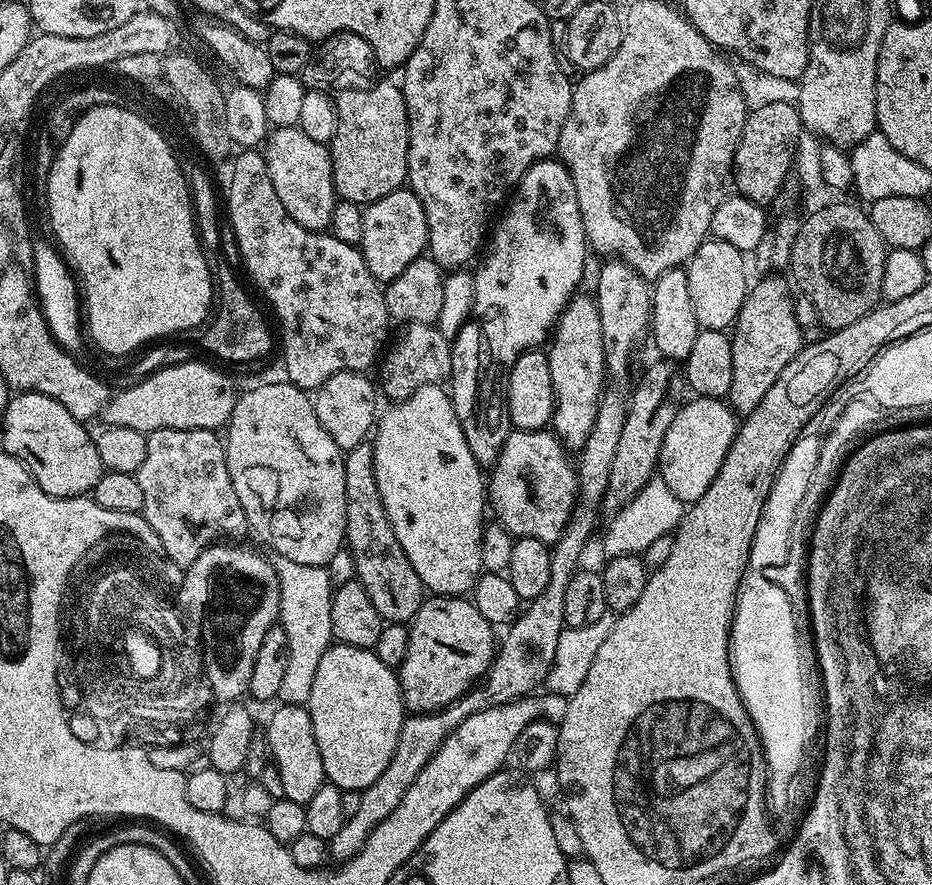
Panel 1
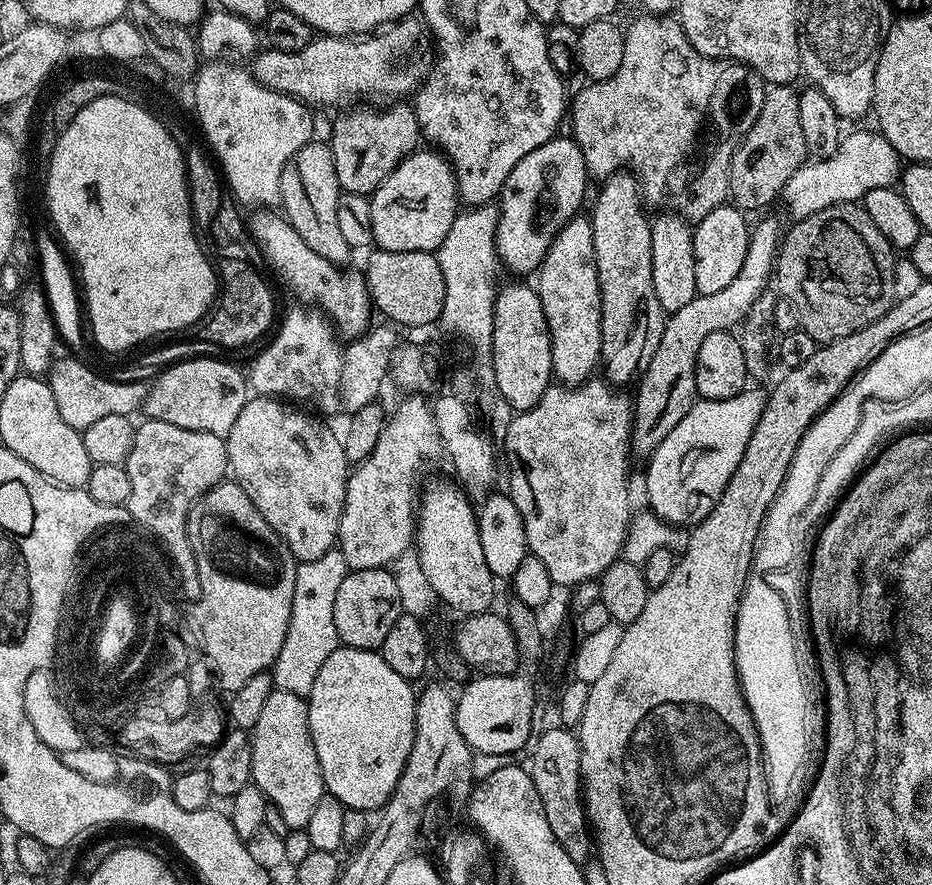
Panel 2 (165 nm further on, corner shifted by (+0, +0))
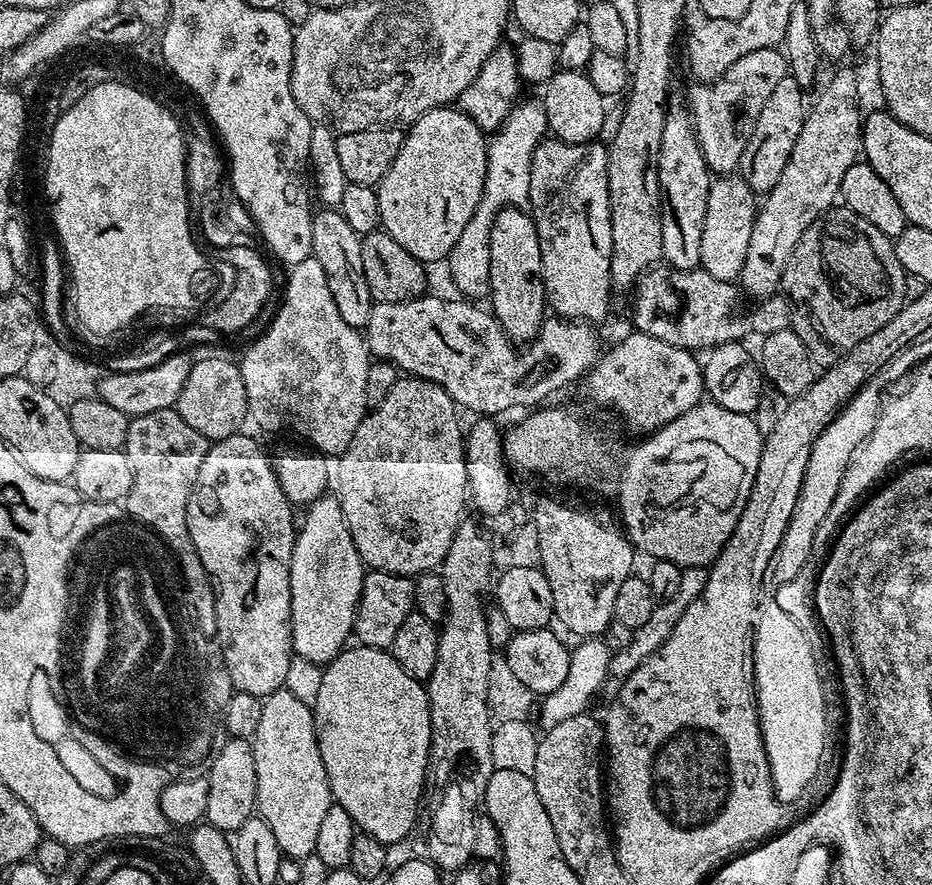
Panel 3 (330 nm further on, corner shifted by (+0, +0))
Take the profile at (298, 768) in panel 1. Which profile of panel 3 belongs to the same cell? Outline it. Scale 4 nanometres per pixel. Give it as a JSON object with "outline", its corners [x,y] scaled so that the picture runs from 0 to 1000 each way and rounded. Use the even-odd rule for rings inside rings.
{"outline":[[[306,776],[291,782],[282,788],[281,812],[277,816],[277,825],[268,833],[268,840],[273,847],[273,871],[277,875],[275,918],[290,933],[304,966],[314,974],[326,972],[339,960],[342,933],[350,915],[354,915],[358,906],[350,879],[350,866],[345,866],[345,852],[341,847],[339,810],[336,801],[322,793]]]}

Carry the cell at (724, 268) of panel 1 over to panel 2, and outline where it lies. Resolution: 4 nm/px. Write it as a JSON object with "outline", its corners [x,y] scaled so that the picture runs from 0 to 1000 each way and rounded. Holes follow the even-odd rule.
{"outline":[[[778,228],[773,234],[762,237],[758,246],[746,250],[742,272],[745,273],[745,319],[750,333],[770,332],[770,328],[779,328],[788,314],[792,314],[792,305],[800,296],[803,264],[799,241],[795,236]]]}

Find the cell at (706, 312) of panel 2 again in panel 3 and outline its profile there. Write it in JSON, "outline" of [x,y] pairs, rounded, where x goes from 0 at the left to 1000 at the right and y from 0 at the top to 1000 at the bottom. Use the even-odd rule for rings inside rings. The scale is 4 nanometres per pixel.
{"outline":[[[901,77],[880,104],[876,119],[866,123],[856,160],[848,173],[848,183],[830,210],[819,223],[811,241],[800,296],[794,306],[793,324],[811,339],[832,334],[838,329],[839,310],[852,278],[877,246],[898,229],[903,200],[925,176],[925,125],[923,127],[923,95],[914,77]]]}

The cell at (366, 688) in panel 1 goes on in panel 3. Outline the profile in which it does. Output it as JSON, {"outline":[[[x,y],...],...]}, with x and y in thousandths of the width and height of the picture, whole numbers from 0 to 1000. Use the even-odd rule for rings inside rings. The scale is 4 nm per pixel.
{"outline":[[[378,731],[364,737],[344,762],[344,775],[337,797],[341,847],[345,852],[345,866],[350,866],[357,905],[376,920],[387,941],[400,945],[408,954],[421,956],[441,942],[446,921],[453,918],[459,849],[464,846],[459,779],[427,753],[420,736]]]}

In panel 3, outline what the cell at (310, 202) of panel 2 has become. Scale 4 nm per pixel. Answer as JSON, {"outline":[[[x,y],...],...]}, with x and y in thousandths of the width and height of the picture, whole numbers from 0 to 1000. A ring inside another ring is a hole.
{"outline":[[[348,233],[335,245],[335,259],[337,260],[337,273],[335,275],[335,288],[341,296],[345,296],[345,305],[350,305],[350,319],[354,319],[354,332],[358,332],[358,346],[363,346],[363,355],[377,371],[389,372],[395,367],[397,350],[401,342],[397,328],[393,323],[393,310],[388,310],[388,268],[371,251],[369,243],[359,234]]]}

